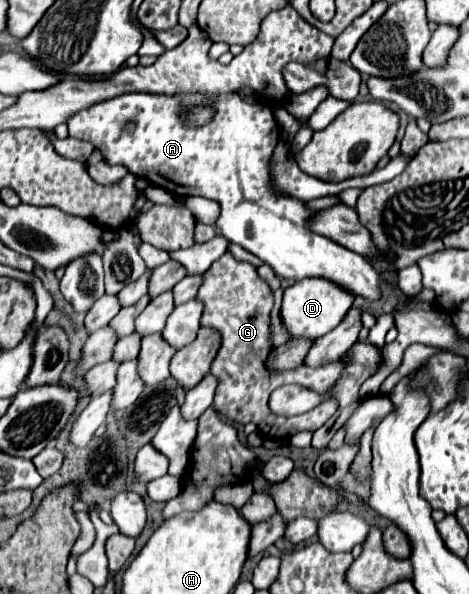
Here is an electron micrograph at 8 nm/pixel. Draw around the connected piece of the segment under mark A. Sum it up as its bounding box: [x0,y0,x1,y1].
[66,92,380,300]

